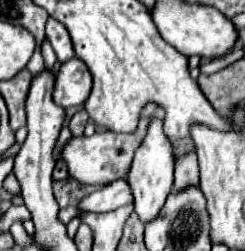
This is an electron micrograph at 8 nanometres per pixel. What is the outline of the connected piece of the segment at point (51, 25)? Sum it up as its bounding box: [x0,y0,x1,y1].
[45,18,75,62]

